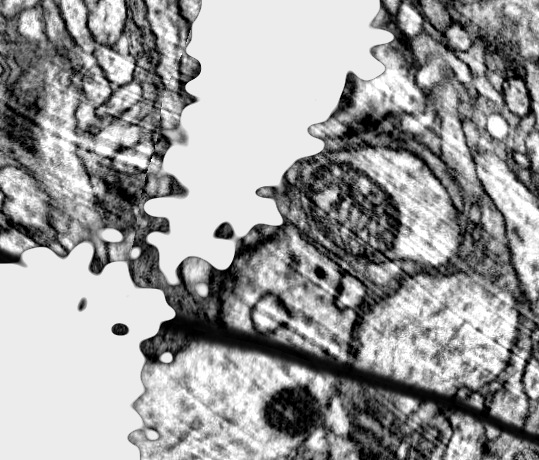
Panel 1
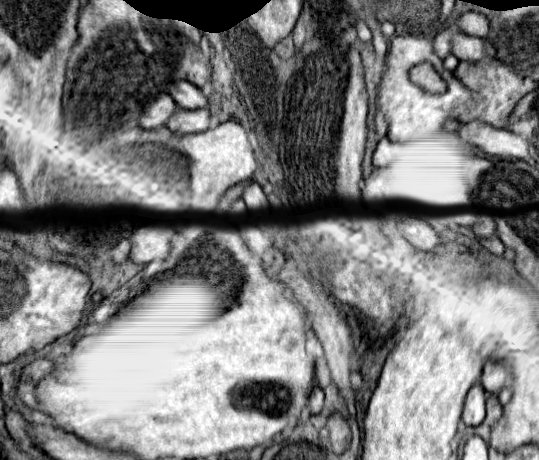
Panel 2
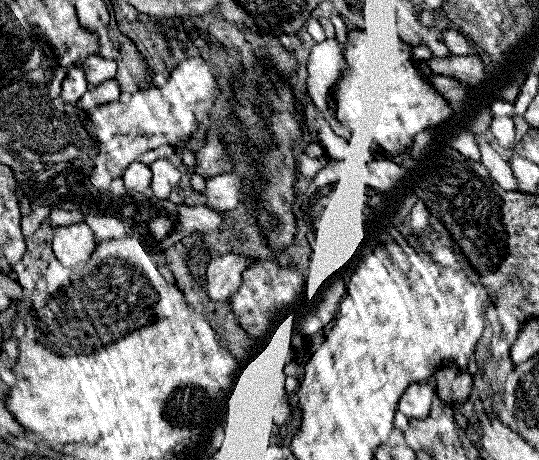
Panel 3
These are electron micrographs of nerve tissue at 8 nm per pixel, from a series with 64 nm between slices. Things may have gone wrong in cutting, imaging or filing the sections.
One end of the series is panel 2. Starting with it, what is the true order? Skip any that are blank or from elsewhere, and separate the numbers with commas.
2, 3, 1

